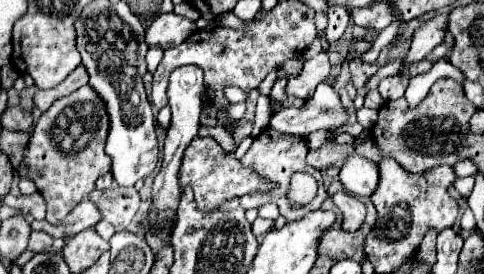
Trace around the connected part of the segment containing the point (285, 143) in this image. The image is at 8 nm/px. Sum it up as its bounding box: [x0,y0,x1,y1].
[239,128,328,222]

